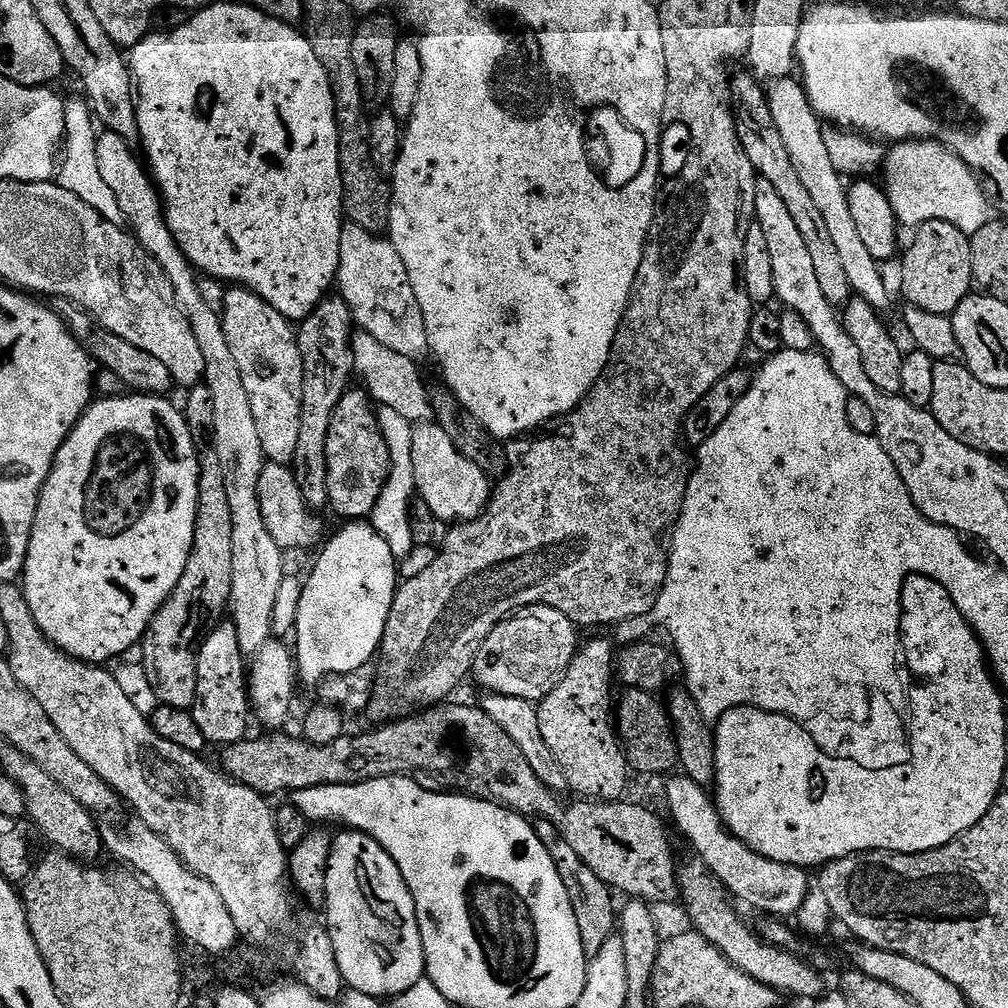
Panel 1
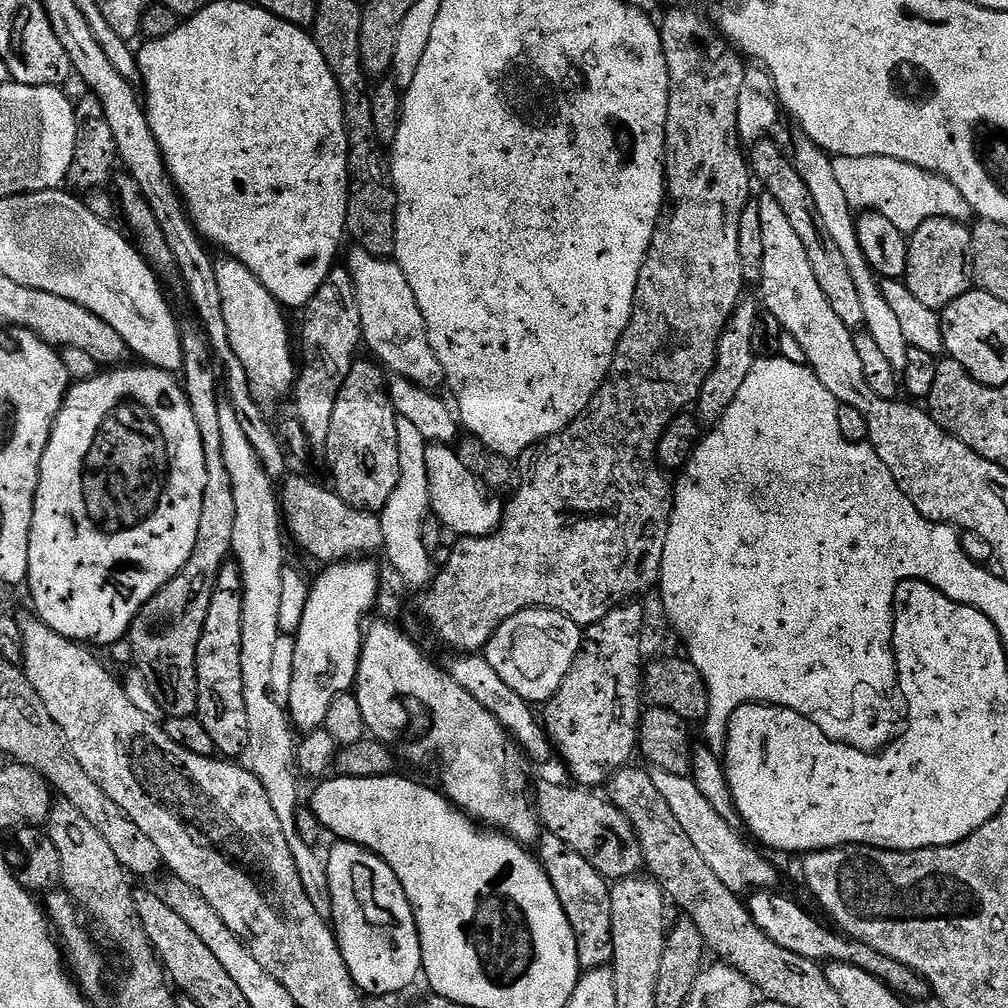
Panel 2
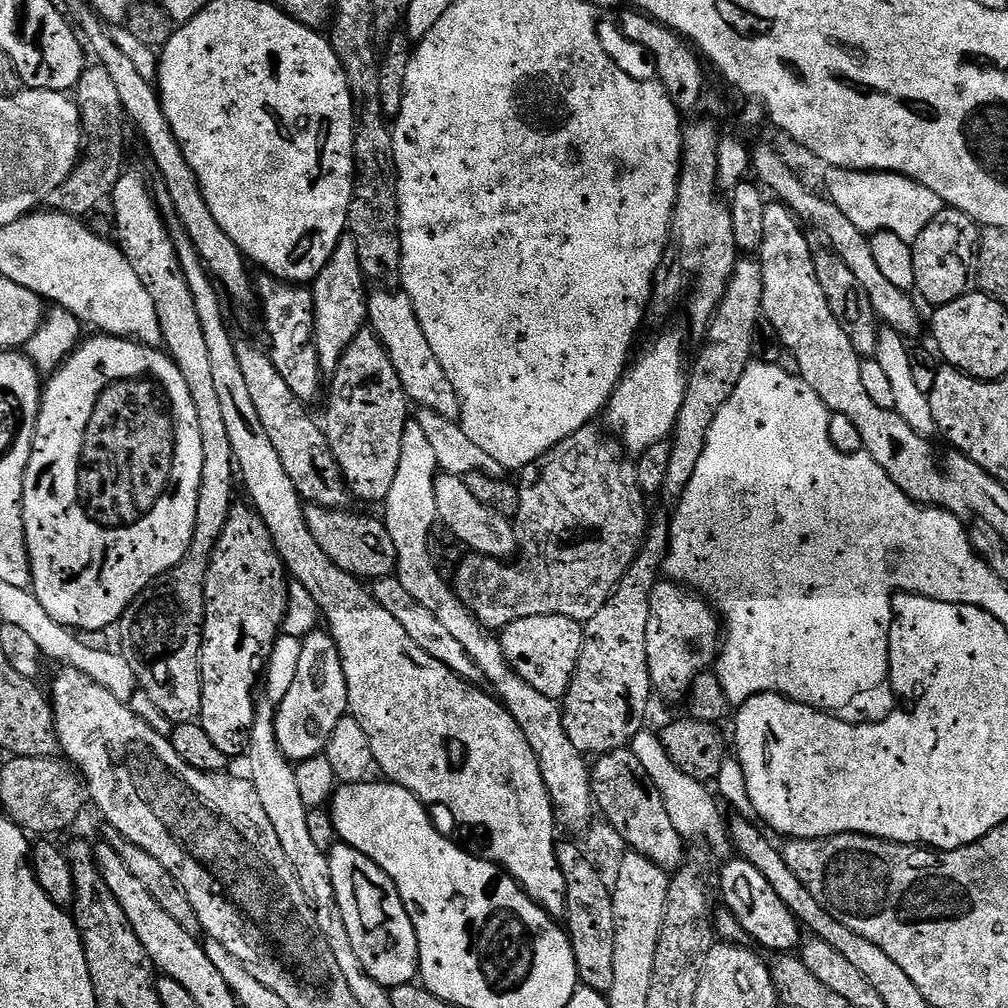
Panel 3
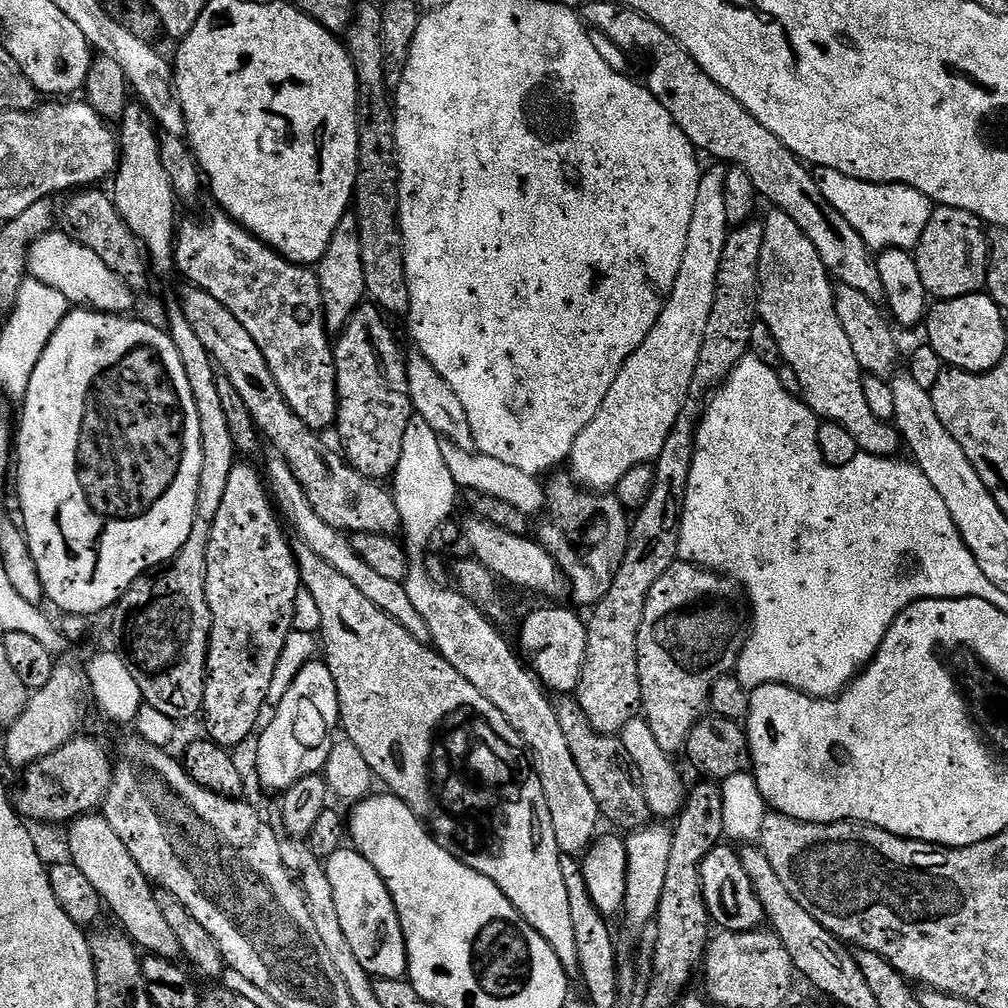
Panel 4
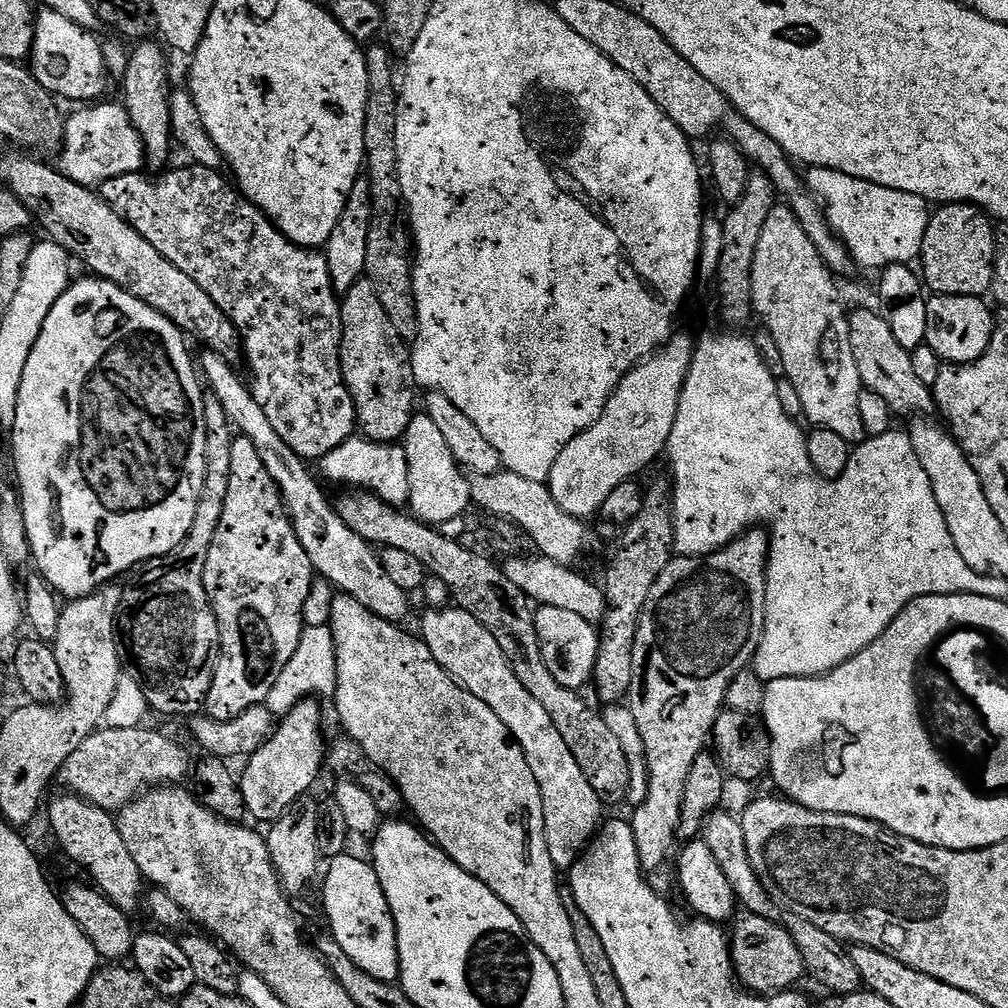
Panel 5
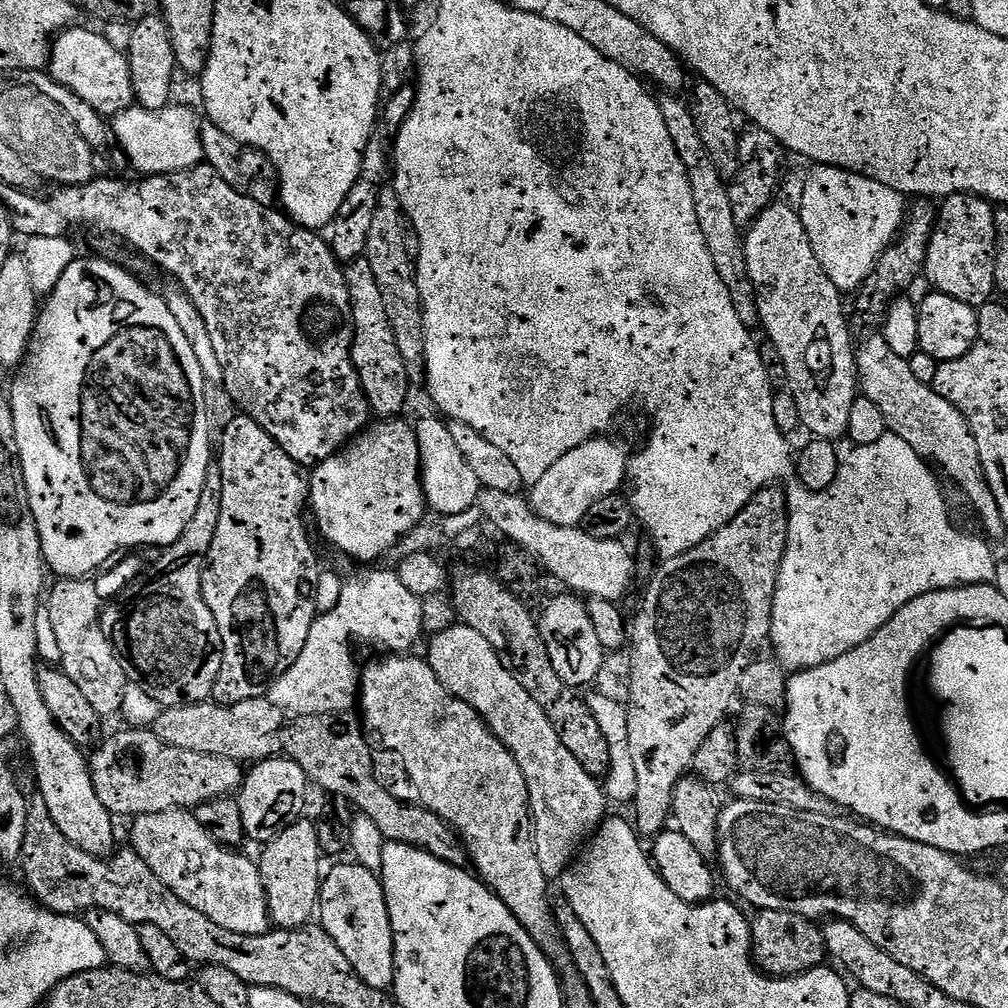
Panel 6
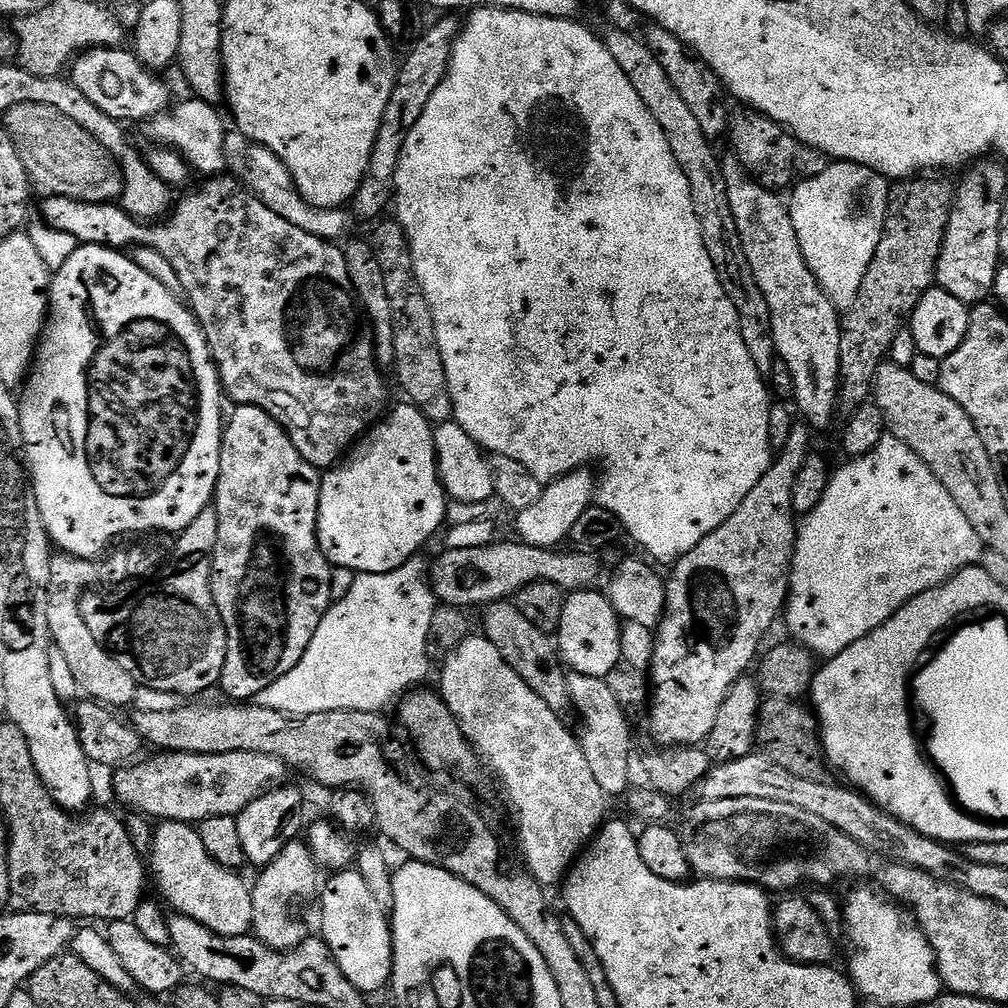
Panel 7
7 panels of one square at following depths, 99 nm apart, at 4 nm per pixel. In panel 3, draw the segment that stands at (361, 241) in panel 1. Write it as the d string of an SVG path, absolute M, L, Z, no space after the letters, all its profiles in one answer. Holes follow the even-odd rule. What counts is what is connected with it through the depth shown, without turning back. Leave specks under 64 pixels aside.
M402 290L373 291L368 297L368 324L382 346L386 346L394 370L398 370L398 382L402 382L409 401L420 408L434 410L434 414L442 414L442 418L459 421L458 394L454 394L454 385L446 378L446 370L442 370L434 350L430 350L430 342L426 342L426 334L422 334L418 314L407 294Z

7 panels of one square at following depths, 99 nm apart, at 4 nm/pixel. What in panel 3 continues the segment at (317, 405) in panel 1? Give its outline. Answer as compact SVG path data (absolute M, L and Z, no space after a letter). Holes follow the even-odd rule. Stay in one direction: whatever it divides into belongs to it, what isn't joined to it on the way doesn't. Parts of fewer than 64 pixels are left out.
M346 234L340 239L338 246L334 246L334 254L330 254L330 262L322 266L322 270L310 284L314 298L314 346L318 354L318 366L325 377L331 378L335 375L342 362L344 351L348 349L350 342L354 342L354 338L358 338L360 332L365 331L368 324L370 292L369 289L364 289L364 284L366 285L366 277L362 270L362 262L358 262L358 242L354 242L354 238Z

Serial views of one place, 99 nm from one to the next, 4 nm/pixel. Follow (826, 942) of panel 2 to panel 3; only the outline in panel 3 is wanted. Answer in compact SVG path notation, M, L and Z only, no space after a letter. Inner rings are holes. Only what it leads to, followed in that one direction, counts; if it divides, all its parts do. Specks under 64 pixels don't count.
M739 858L729 859L728 862L720 872L720 896L724 899L723 907L737 919L745 937L749 941L757 940L761 949L769 948L776 952L772 954L788 954L799 949L802 943L802 925L788 909L786 902L778 898L774 886L770 886L770 882L762 878L761 872L750 866L750 862Z

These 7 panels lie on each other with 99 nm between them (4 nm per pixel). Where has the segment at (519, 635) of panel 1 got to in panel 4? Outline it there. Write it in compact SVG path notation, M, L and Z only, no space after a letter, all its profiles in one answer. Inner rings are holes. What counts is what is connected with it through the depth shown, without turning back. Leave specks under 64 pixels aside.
M540 608L524 620L520 628L518 652L523 663L545 689L553 688L560 694L575 693L582 666L586 658L588 630L583 619L579 620L568 608Z

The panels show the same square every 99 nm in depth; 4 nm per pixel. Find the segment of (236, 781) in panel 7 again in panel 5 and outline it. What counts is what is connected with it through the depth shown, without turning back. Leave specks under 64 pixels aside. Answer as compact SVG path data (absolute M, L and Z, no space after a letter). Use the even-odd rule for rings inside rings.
M101 727L66 758L60 767L59 783L64 783L69 793L113 814L153 788L179 785L190 772L187 754L170 737L148 727Z

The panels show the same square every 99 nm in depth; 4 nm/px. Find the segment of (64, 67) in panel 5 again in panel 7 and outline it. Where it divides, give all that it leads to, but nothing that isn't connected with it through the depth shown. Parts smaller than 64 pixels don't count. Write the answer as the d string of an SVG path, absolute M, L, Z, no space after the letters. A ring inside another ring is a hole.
M91 48L76 57L70 68L70 79L98 110L106 110L110 118L121 122L141 120L147 122L159 116L169 107L168 88L160 81L161 77L144 67L131 51L119 48Z

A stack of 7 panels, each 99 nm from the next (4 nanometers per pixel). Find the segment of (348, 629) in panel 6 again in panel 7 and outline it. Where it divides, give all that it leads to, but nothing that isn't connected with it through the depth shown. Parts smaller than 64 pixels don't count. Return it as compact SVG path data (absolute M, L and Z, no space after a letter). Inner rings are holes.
M420 558L410 559L398 570L386 574L359 573L346 598L333 603L322 622L318 622L318 630L314 630L314 638L310 638L310 646L306 646L306 654L302 654L298 666L259 692L255 703L266 710L278 710L297 718L334 710L383 713L388 710L384 708L392 703L393 707L417 686L423 685L420 683L427 678L430 618L434 618L437 607L436 595L426 575L426 564Z

